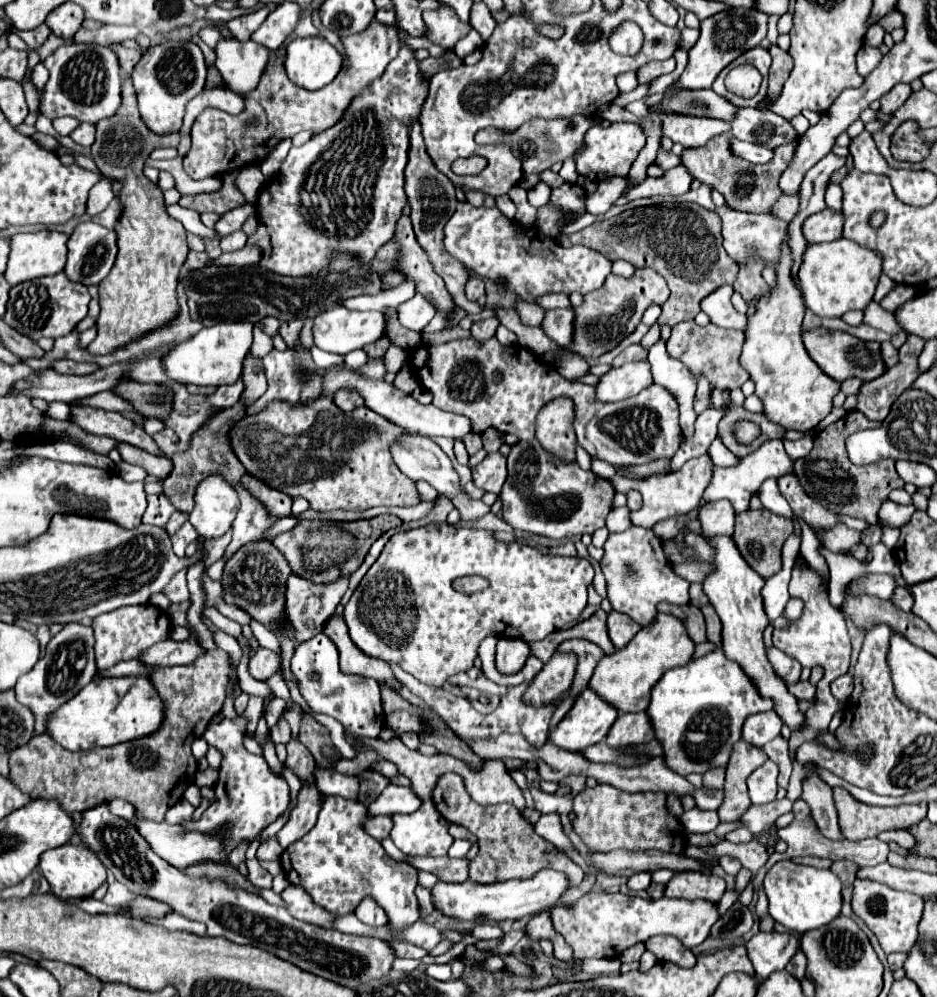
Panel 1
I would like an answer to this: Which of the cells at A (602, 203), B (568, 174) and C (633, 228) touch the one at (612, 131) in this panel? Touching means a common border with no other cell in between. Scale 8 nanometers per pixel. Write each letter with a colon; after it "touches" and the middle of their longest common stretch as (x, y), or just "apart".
A: touches (612, 176)
B: touches (575, 166)
C: apart

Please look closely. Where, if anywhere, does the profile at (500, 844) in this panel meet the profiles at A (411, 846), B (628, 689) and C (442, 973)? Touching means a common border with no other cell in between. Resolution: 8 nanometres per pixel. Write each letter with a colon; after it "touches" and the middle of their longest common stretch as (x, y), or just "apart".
A: touches (436, 807)
B: apart
C: apart

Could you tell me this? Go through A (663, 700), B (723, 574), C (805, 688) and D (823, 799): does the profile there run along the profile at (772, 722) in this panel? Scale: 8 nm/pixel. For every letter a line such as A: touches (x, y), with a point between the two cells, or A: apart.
A: touches (750, 715)
B: touches (778, 715)
C: apart
D: apart

